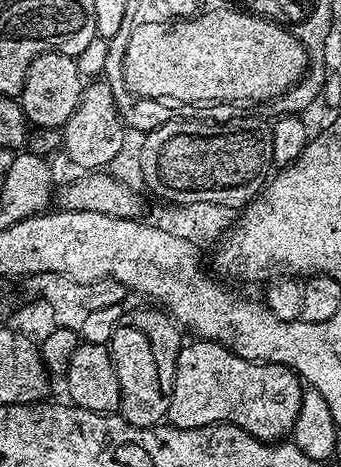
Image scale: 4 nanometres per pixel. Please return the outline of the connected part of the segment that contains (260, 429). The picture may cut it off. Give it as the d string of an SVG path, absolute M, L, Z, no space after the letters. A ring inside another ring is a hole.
M199 338L191 341L193 344L185 343L178 354L176 363L176 373L174 374L174 386L170 394L170 406L168 407L167 423L174 428L201 428L207 424L233 424L238 426L241 432L248 432L254 438L265 442L280 442L285 439L286 434L291 433L293 426L296 424L298 410L302 406L302 398L306 391L305 385L299 376L292 369L282 366L281 364L261 364L255 360L244 360L240 356L235 356L229 348L222 344L216 343L215 340L202 340Z

